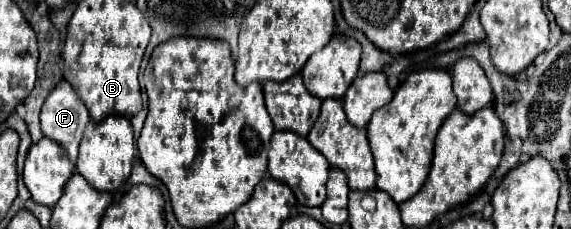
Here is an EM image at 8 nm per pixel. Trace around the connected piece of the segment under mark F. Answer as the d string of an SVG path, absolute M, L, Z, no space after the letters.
M63 79L45 99L41 111L41 129L49 139L63 145L69 161L75 163L77 149L89 119L87 107L77 97L73 87Z

